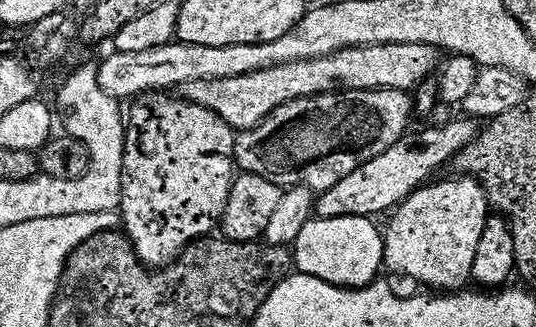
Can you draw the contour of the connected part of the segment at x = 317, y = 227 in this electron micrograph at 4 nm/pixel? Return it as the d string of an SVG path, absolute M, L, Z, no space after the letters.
M320 217L308 221L293 244L294 268L340 289L367 288L384 268L384 234L374 223L371 217Z

